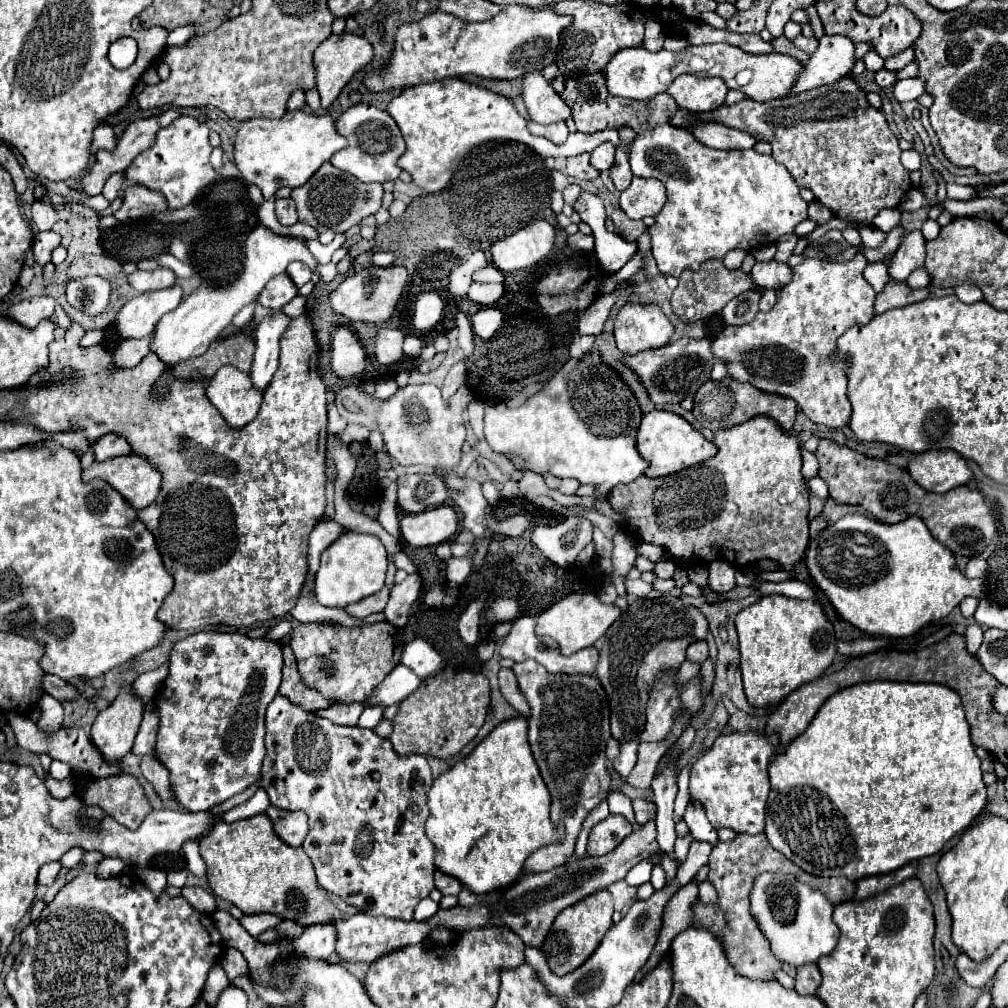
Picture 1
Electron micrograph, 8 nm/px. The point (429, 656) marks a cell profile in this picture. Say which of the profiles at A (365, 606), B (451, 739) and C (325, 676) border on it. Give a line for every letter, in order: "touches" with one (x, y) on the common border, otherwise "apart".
A: apart
B: touches (434, 674)
C: touches (401, 653)

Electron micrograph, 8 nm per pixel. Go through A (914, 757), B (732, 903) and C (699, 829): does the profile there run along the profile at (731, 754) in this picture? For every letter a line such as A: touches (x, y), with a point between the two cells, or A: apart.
A: touches (769, 789)
B: touches (749, 833)
C: touches (705, 813)

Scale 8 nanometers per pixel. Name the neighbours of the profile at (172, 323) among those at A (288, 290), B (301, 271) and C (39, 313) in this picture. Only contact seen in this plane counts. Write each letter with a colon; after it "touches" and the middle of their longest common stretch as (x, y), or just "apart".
A: touches (267, 283)
B: touches (301, 262)
C: apart

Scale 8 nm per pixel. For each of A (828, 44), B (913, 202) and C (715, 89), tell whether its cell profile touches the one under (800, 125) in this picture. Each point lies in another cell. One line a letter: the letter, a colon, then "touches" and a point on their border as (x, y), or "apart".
A: touches (821, 85)
B: touches (903, 196)
C: touches (710, 110)

